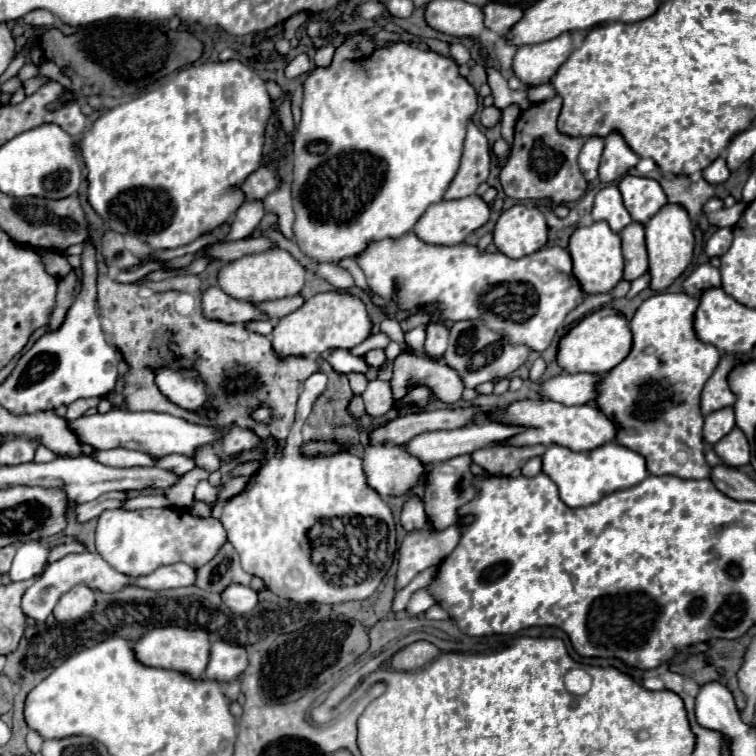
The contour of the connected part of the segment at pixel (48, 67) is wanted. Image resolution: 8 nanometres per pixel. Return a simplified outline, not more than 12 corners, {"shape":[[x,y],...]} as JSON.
{"shape":[[52,61],[38,67],[38,75],[52,79],[66,88],[70,79]]}

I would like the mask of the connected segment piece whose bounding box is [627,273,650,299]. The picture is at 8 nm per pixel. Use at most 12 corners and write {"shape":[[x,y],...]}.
{"shape":[[649,273],[631,282],[628,299],[634,298],[650,283]]}

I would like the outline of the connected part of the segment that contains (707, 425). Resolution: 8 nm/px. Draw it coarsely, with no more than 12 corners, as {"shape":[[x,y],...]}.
{"shape":[[734,409],[704,419],[704,441],[714,445],[734,429]]}

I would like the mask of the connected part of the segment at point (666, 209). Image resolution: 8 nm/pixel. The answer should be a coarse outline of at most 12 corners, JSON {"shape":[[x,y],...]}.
{"shape":[[682,205],[646,223],[650,287],[664,291],[692,261],[694,233]]}

